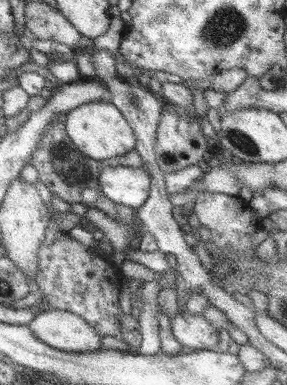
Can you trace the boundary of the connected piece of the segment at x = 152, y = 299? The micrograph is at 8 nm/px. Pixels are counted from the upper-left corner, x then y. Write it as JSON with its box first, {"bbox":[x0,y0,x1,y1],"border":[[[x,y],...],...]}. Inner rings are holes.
{"bbox":[136,280,161,355],"border":[[[159,280],[144,282],[143,286],[144,306],[140,309],[138,322],[141,331],[141,344],[136,353],[144,355],[157,354],[161,347],[158,326],[158,292],[160,291]]]}

